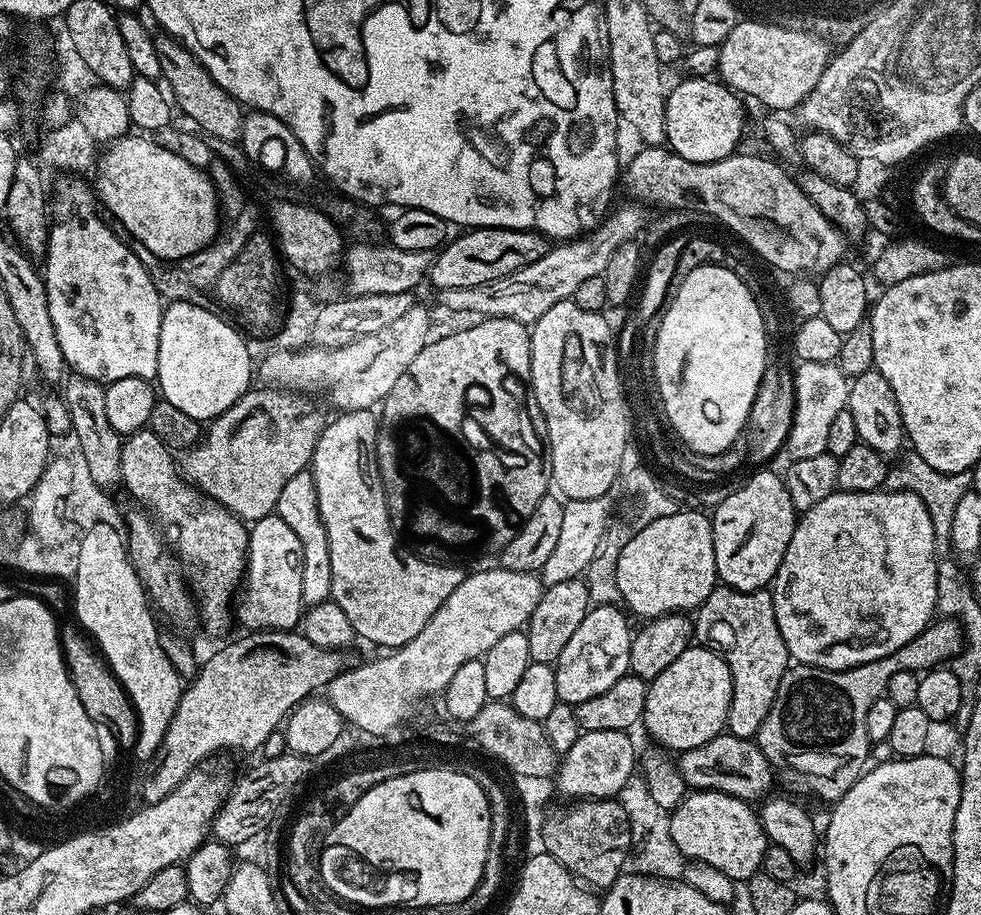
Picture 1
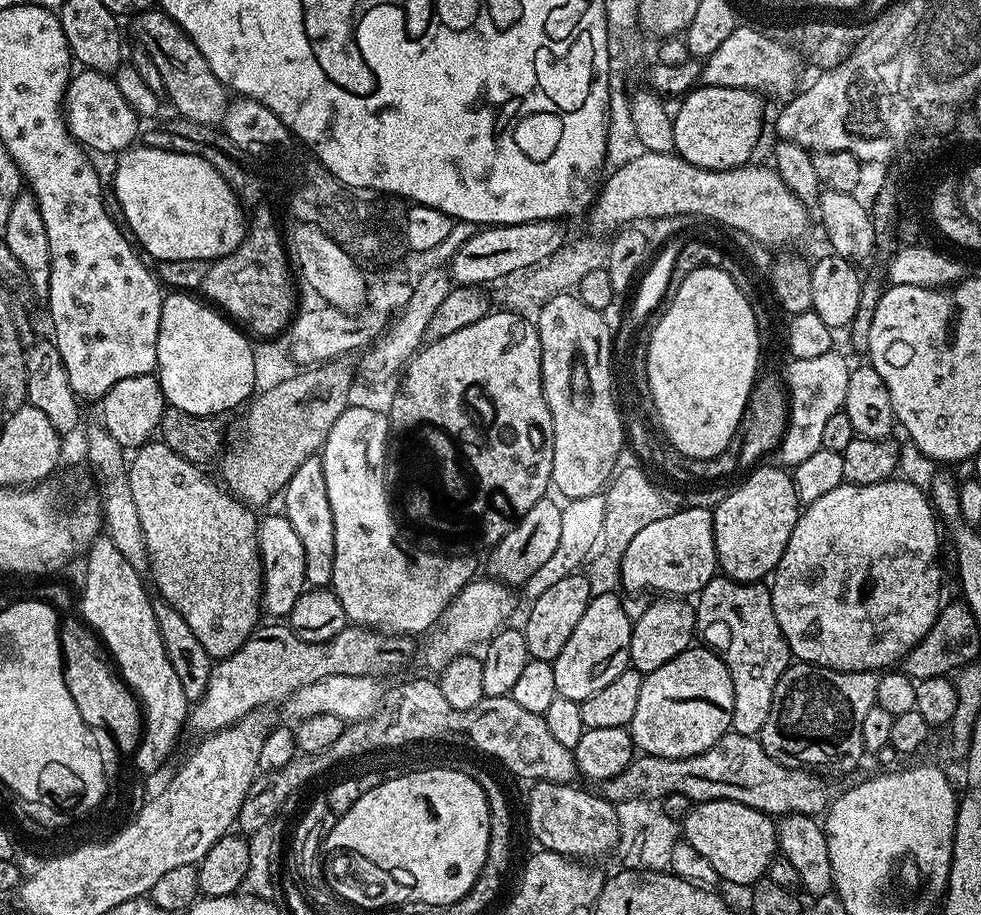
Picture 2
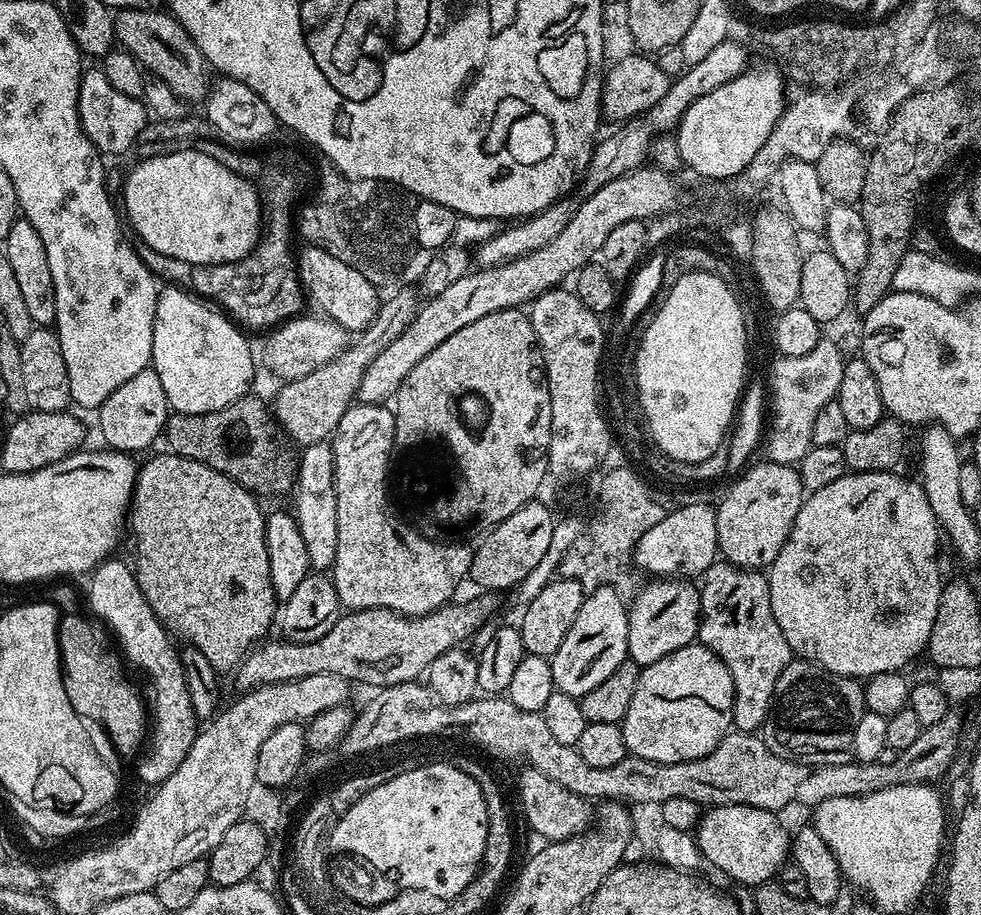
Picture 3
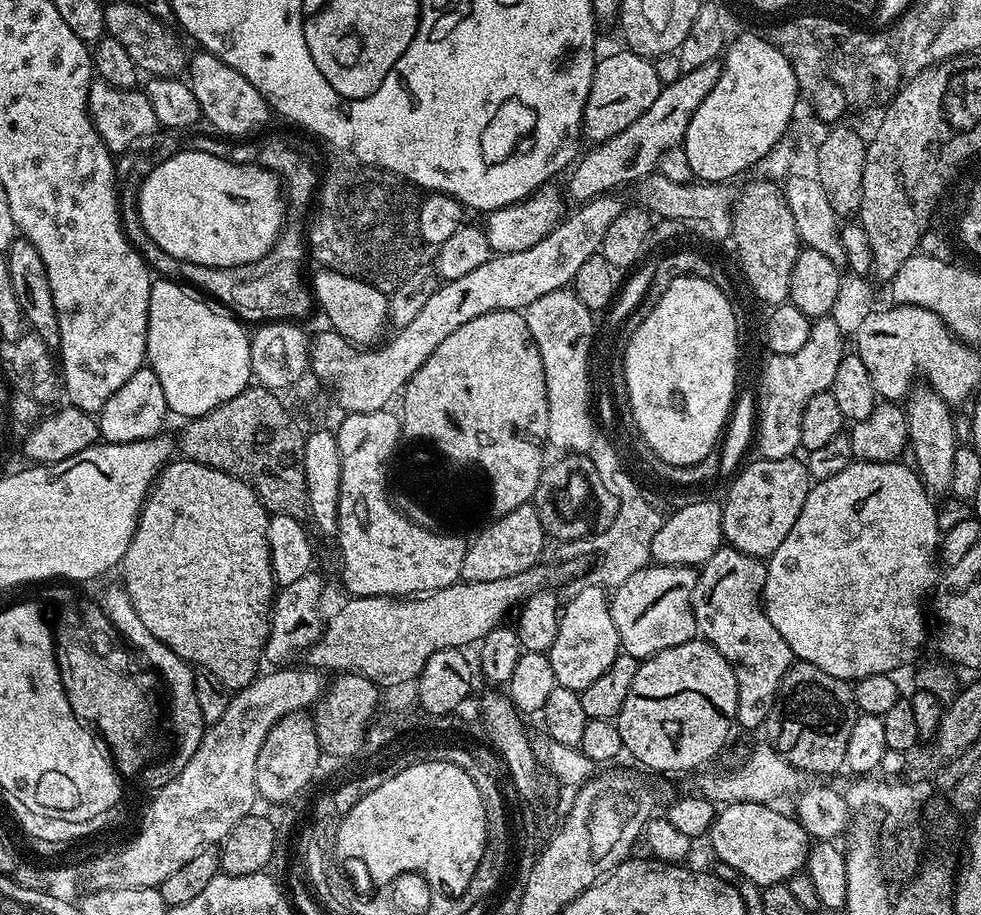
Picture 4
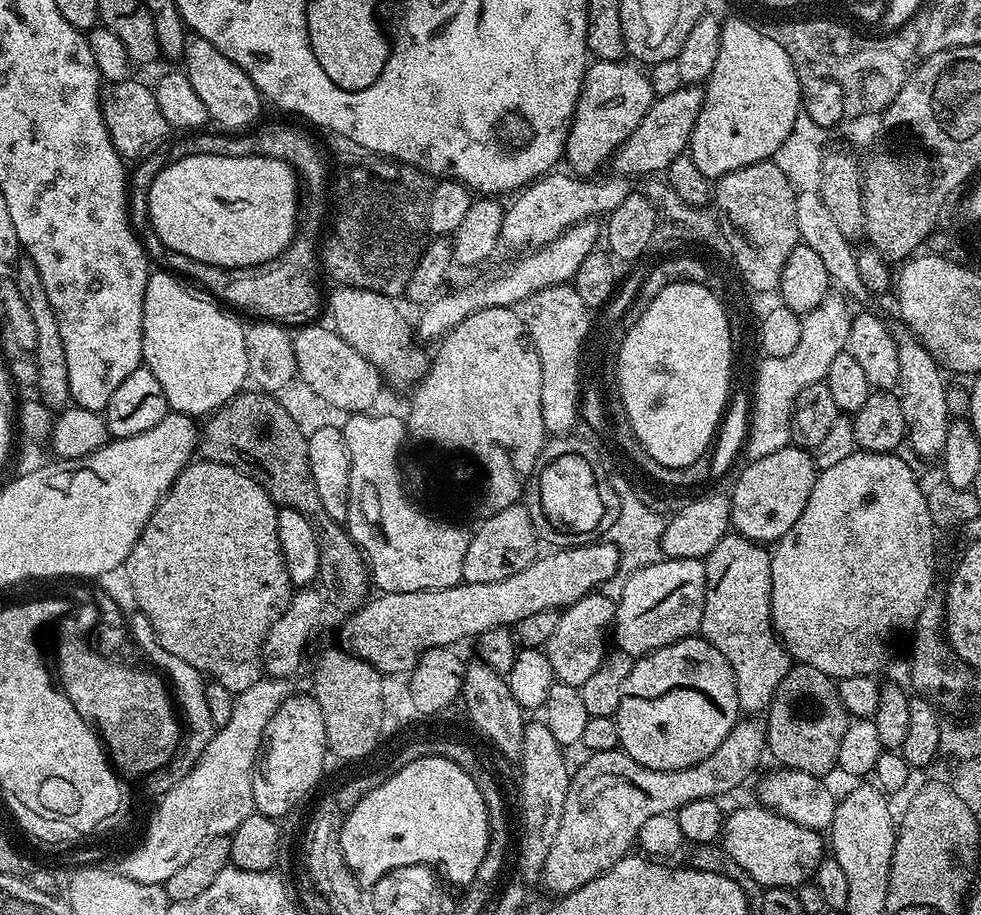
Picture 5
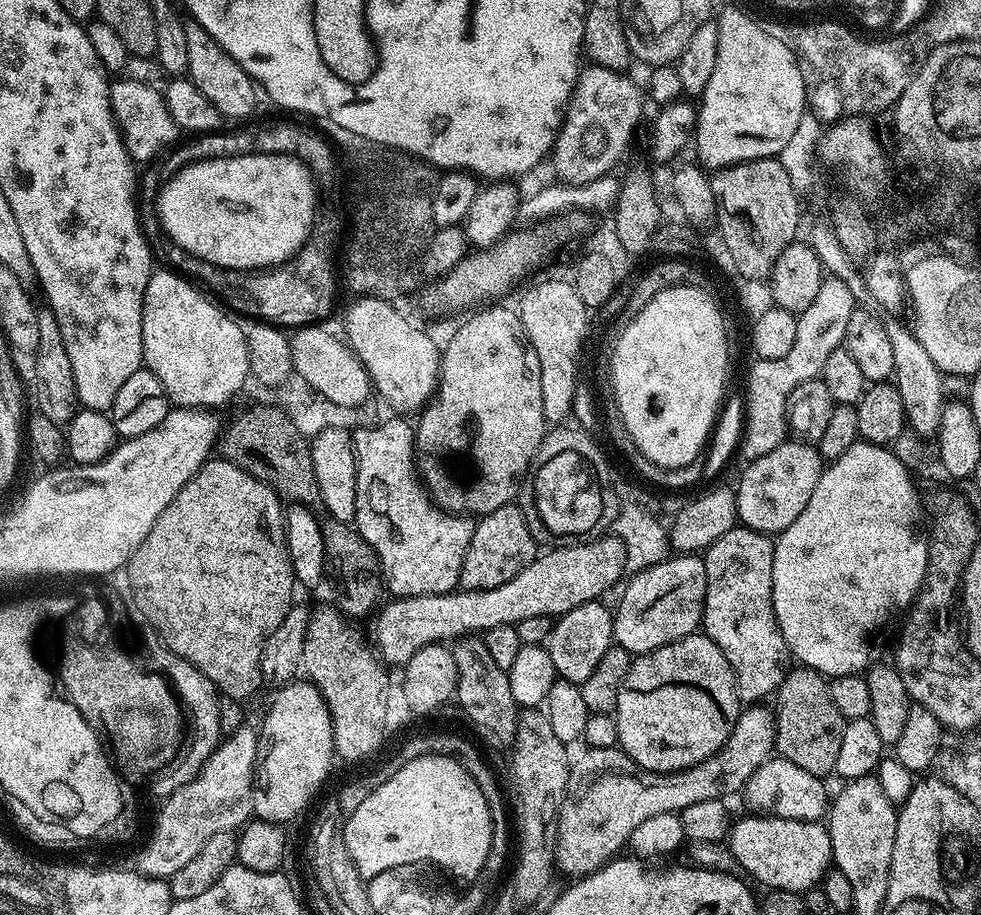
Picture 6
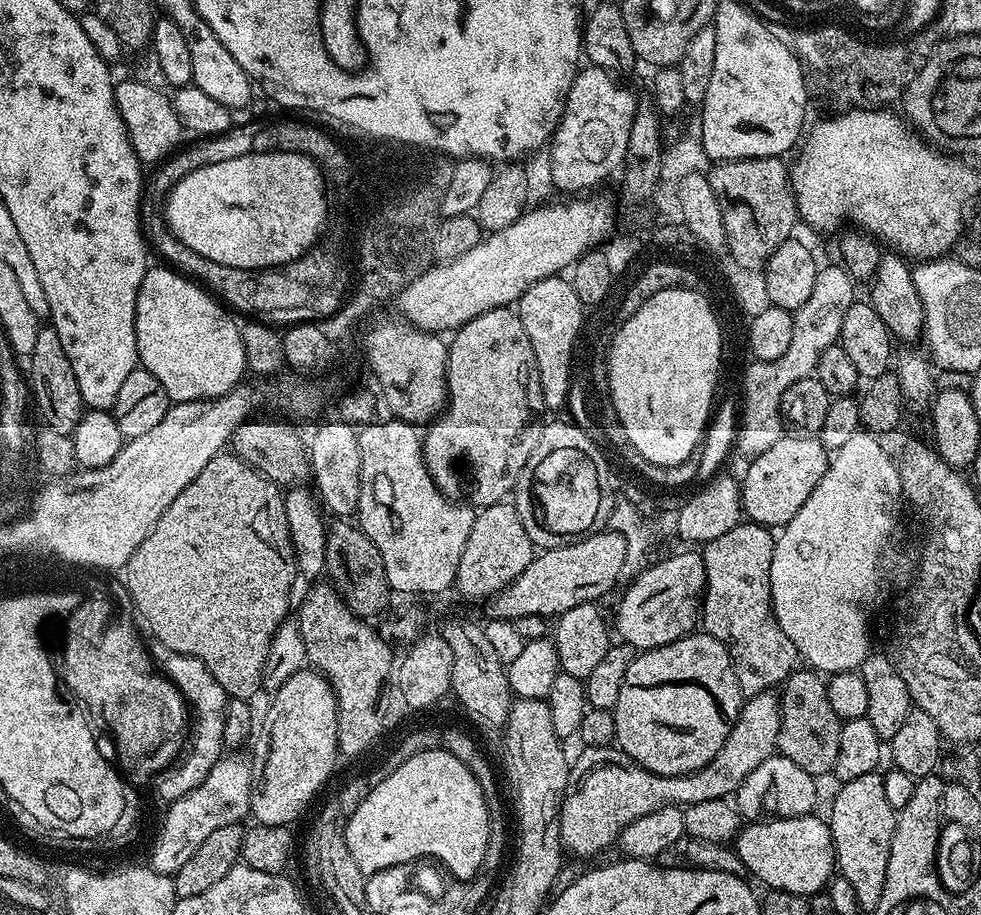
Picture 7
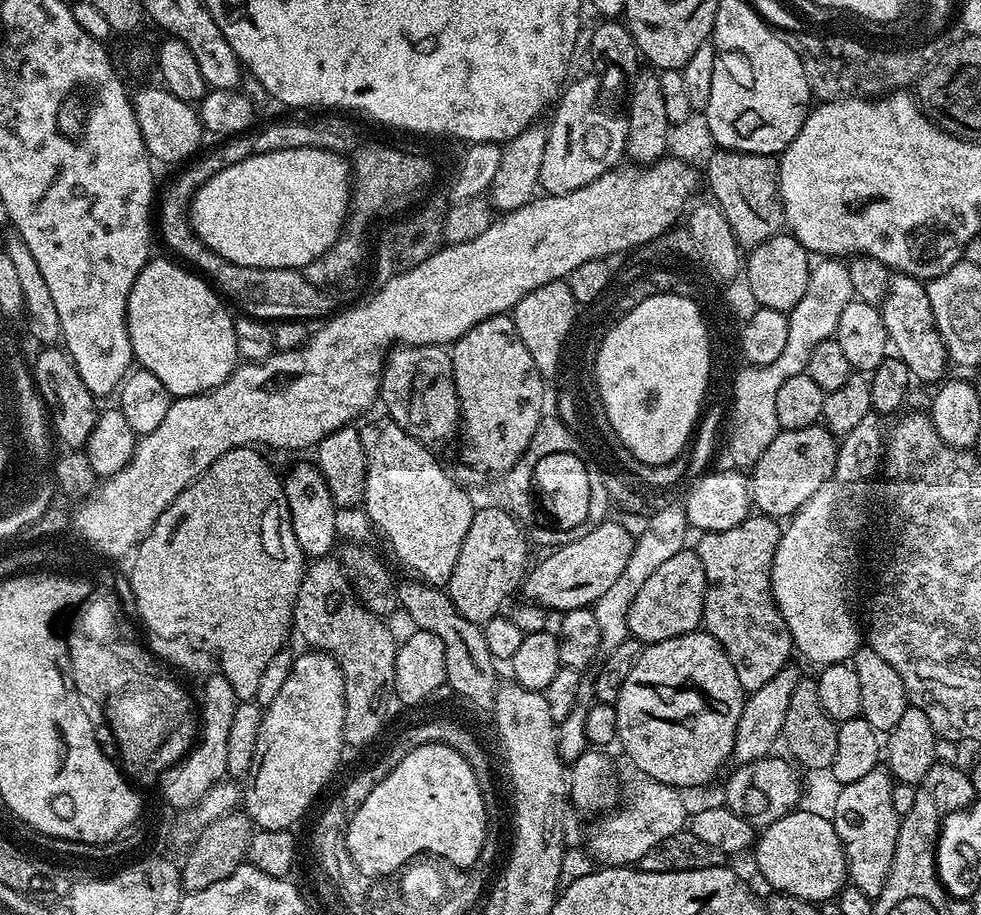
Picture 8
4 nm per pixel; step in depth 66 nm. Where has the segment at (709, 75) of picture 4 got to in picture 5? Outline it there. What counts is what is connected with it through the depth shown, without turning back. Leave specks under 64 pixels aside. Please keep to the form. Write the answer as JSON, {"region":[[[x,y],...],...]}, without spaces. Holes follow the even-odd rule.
{"region":[[[685,84],[674,94],[655,97],[648,113],[632,134],[613,152],[610,167],[616,176],[648,178],[663,173],[680,155],[689,151],[692,131],[704,105],[704,88],[698,84]]]}

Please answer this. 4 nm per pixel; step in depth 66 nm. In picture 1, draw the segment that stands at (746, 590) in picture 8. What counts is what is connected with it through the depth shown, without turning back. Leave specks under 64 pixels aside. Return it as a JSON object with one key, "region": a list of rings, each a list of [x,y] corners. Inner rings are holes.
{"region":[[[716,587],[695,613],[694,636],[719,652],[726,666],[730,666],[732,701],[727,731],[738,738],[752,740],[760,731],[762,722],[766,722],[766,714],[770,714],[770,706],[774,706],[784,672],[790,667],[788,647],[782,638],[782,630],[778,630],[778,618],[774,618],[771,591],[739,592],[733,588]]]}

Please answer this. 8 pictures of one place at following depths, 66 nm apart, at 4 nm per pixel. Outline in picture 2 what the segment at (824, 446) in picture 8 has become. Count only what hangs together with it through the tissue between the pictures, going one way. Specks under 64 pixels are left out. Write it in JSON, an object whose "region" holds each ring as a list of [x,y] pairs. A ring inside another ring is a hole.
{"region":[[[778,466],[773,472],[756,472],[752,479],[746,480],[744,488],[736,491],[736,496],[728,499],[728,504],[723,504],[719,510],[712,513],[714,546],[719,571],[743,584],[755,584],[771,577],[782,558],[782,550],[786,550],[786,542],[790,542],[790,534],[794,534],[794,526],[801,511],[802,505],[794,490],[792,477],[783,467]]]}

